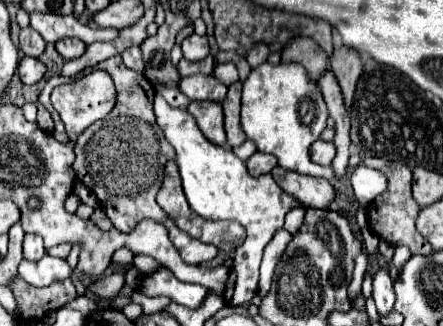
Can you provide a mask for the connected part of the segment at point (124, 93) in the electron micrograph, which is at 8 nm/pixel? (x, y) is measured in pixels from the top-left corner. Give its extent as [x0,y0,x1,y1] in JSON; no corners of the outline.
[74,56,218,264]

